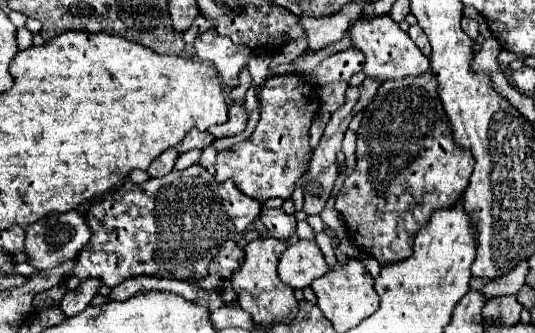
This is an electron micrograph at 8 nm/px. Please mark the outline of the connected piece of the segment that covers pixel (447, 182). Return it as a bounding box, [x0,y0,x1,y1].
[335,74,473,266]

